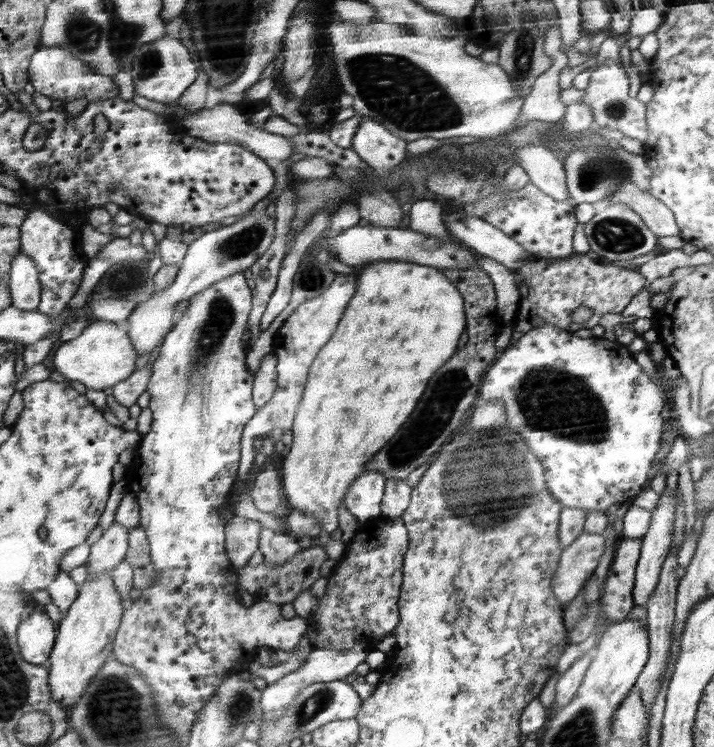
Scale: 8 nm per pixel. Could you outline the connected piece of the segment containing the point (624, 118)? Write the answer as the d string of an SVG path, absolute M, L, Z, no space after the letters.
M627 33L608 36L598 48L594 66L592 67L589 86L584 90L586 95L579 102L588 105L594 115L594 126L615 128L624 136L638 138L640 142L648 140L648 127L646 127L645 104L637 98L630 98L628 74L618 62L620 48L629 40Z

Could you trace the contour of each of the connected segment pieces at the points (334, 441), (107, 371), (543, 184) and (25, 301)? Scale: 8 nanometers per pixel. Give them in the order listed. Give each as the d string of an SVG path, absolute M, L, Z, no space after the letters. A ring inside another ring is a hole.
M380 259L360 268L362 272L358 276L358 294L354 294L354 302L350 302L342 322L338 322L334 338L330 338L326 350L318 354L314 366L310 368L310 386L305 386L306 398L302 398L298 406L298 422L293 422L294 444L282 466L285 506L290 510L300 509L304 513L316 515L321 529L326 532L338 528L336 508L340 500L344 502L350 485L365 470L366 462L372 458L372 454L376 454L408 420L428 380L458 350L458 338L466 330L462 296L457 286L437 267ZM384 304L404 310L378 310L386 308Z
M102 320L89 326L76 340L64 343L60 351L51 358L50 363L67 380L78 380L87 388L104 390L130 378L138 368L140 356L126 325Z
M532 145L518 148L518 150L514 150L514 155L516 155L516 164L524 168L526 174L528 174L531 179L530 182L534 183L542 191L545 191L546 194L552 196L552 198L558 200L568 199L563 162L560 160L560 157L556 157L552 151L550 151L548 146Z
M22 252L14 260L9 287L12 292L13 305L18 309L26 311L40 309L43 300L43 285L38 264L34 262L32 256Z

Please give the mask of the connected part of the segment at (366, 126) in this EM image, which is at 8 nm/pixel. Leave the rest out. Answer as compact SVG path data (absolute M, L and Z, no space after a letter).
M362 120L352 138L352 149L357 156L374 168L378 176L388 178L392 168L406 159L408 146L385 126L372 120Z

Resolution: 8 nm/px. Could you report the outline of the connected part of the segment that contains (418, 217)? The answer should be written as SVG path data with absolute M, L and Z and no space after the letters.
M432 200L414 201L410 208L410 229L422 232L426 235L454 241L442 221L442 206Z

